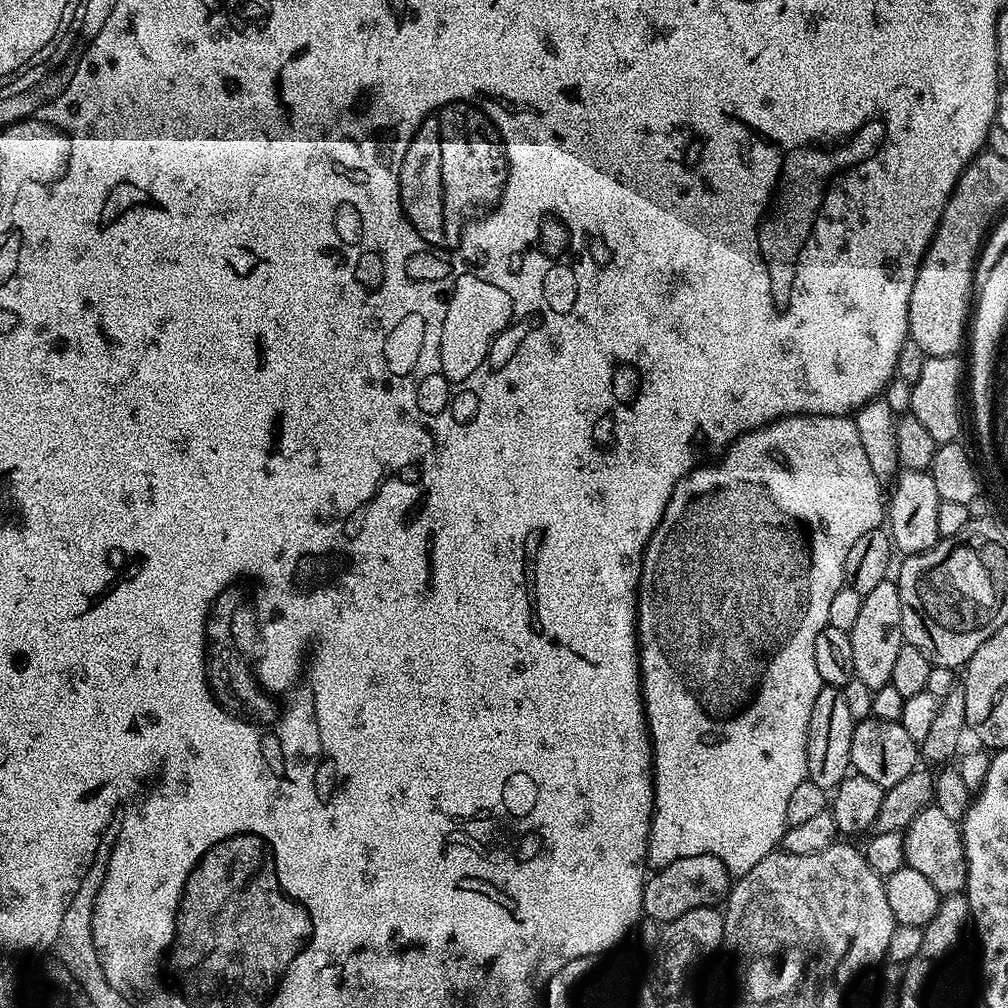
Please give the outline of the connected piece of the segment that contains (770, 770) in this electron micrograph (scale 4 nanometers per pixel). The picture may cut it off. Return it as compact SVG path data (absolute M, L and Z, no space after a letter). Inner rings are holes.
M851 415L847 416L783 416L775 420L773 424L766 424L762 428L756 428L752 432L743 432L741 436L733 440L722 455L715 462L705 463L696 468L689 476L676 483L676 489L672 492L670 502L660 519L660 525L654 530L650 542L644 551L642 562L642 574L640 575L640 591L636 598L636 635L638 637L638 651L640 654L640 690L644 693L644 717L648 719L648 736L652 739L652 795L654 807L652 810L652 829L648 835L648 863L653 869L659 870L670 866L670 862L678 862L678 858L694 858L698 854L711 854L716 856L727 866L733 877L745 876L762 858L766 858L771 852L781 847L784 830L788 827L786 822L786 806L790 803L790 794L794 794L796 787L808 779L808 727L810 726L810 710L814 710L814 698L818 698L822 687L818 666L814 666L814 638L823 628L828 627L828 615L830 614L830 602L834 594L844 587L844 567L846 566L846 554L850 554L850 546L862 538L870 530L881 527L886 520L886 500L880 497L882 481L874 478L874 470L870 470L870 462L866 459L866 450L862 450L862 438L858 438L858 426Z

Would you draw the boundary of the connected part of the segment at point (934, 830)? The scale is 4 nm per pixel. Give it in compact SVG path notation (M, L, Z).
M932 804L916 815L903 837L907 867L929 878L942 896L963 891L966 880L965 850L957 821L948 818Z

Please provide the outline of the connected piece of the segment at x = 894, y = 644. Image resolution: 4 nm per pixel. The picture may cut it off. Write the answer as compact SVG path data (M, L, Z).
M895 579L878 582L878 586L874 586L874 590L863 598L862 610L858 610L858 619L854 621L850 633L850 650L854 650L854 679L862 682L871 692L877 692L882 686L892 683L898 650L906 642Z

